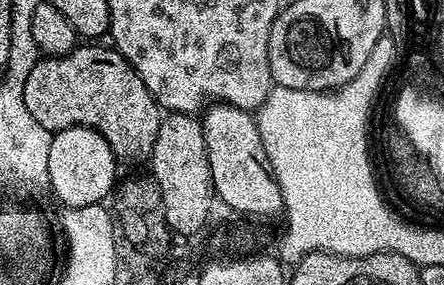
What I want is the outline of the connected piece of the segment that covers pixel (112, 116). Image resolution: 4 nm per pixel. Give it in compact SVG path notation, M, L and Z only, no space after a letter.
M78 45L66 55L38 58L35 69L27 73L23 101L43 129L56 133L72 127L90 127L105 138L122 164L152 160L162 108L119 52L109 45L97 46L101 45Z

